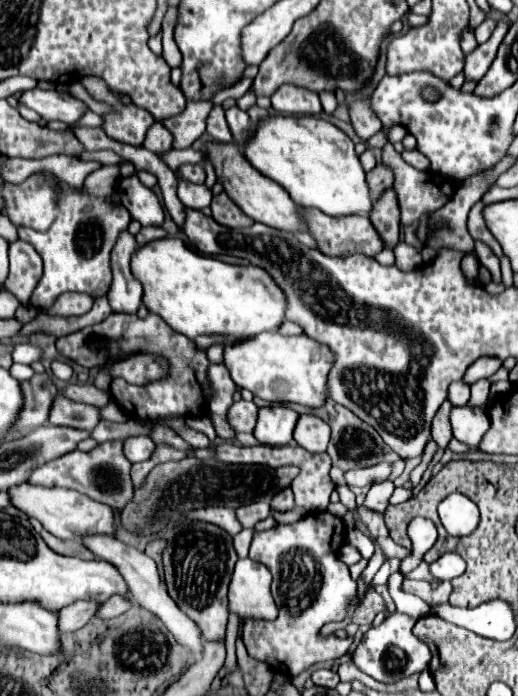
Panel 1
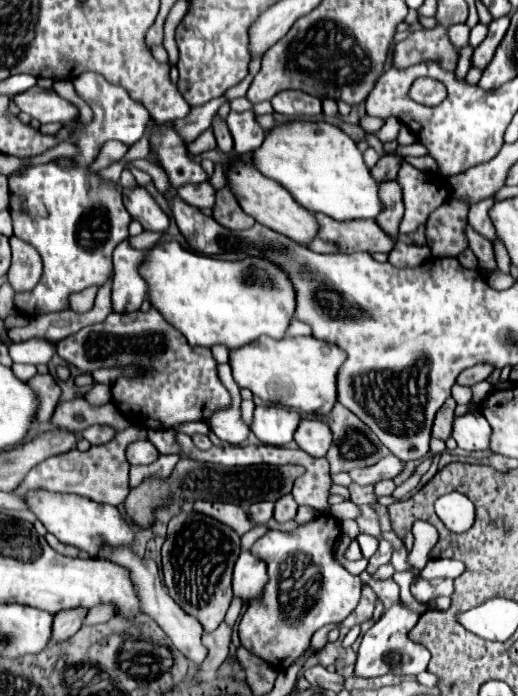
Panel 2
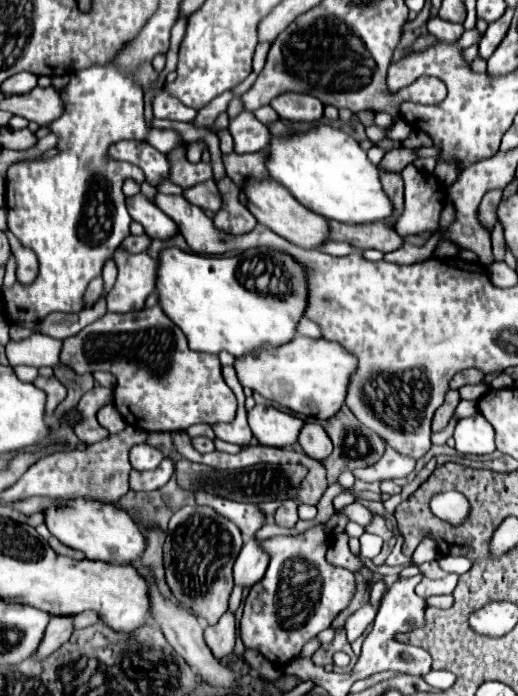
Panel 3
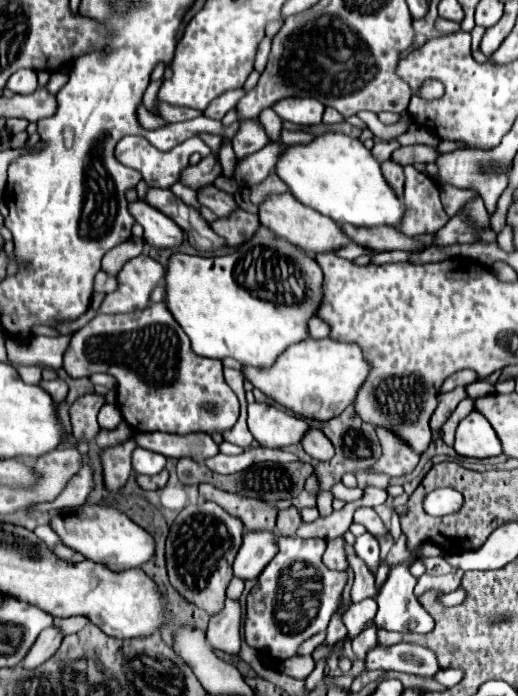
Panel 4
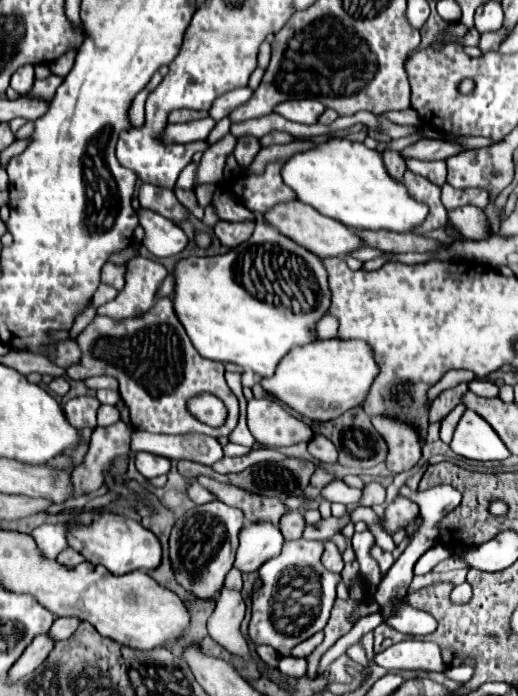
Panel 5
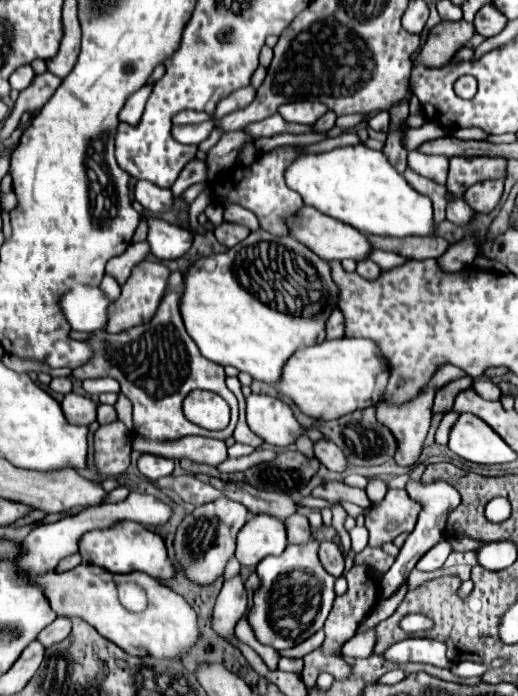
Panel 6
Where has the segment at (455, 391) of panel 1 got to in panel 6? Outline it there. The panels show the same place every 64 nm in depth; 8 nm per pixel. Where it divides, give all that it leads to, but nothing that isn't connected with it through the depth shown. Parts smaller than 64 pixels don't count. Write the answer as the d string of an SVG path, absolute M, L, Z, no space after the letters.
M474 380L472 388L484 400L498 400L498 386L494 382L490 382L490 380Z

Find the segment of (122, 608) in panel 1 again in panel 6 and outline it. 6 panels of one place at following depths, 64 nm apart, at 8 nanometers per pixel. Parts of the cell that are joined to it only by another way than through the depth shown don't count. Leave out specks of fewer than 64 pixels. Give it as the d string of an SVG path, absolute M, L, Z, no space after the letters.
M56 618L50 626L44 628L44 632L40 632L38 640L48 648L48 646L68 638L70 630L72 630L72 620L70 618Z

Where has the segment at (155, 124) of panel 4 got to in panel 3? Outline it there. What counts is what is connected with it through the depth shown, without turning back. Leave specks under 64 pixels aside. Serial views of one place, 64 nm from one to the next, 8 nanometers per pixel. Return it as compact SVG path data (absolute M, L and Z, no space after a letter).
M154 120L154 128L168 128L168 130L173 129L180 133L183 141L187 144L198 139L203 139L207 143L207 147L210 152L213 179L218 182L226 176L222 161L222 153L219 147L219 140L216 133L211 132L208 128L196 128L190 123L171 120Z

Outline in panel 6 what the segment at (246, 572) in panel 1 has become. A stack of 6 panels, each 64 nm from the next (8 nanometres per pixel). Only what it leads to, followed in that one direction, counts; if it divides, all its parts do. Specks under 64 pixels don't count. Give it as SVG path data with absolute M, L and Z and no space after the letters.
M254 516L238 532L236 560L240 566L256 566L266 556L278 556L284 552L288 540L284 524L272 516Z

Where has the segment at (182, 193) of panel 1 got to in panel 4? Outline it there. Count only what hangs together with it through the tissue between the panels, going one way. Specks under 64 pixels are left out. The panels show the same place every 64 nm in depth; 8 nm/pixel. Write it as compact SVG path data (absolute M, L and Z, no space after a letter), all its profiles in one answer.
M208 184L200 190L196 190L196 200L200 206L210 208L216 216L228 216L230 212L236 210L234 196L218 190L214 184Z

